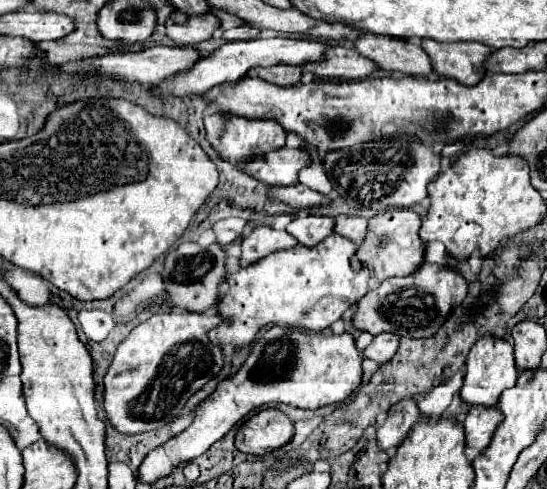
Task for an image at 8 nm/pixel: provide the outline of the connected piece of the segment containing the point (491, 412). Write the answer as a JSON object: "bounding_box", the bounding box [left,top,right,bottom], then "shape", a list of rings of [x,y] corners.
{"bounding_box":[465,406,503,450],"shape":[[[473,406],[465,418],[465,434],[467,434],[467,446],[485,450],[501,424],[503,416],[499,408],[481,408]]]}

